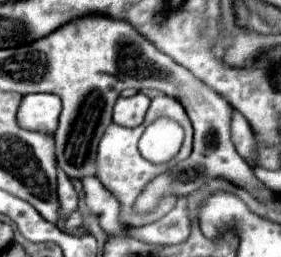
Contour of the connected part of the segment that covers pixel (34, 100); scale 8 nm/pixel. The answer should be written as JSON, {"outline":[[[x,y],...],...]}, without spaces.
{"outline":[[[33,93],[25,95],[17,113],[17,121],[23,129],[53,133],[57,129],[57,119],[61,113],[61,101],[53,93]]]}

